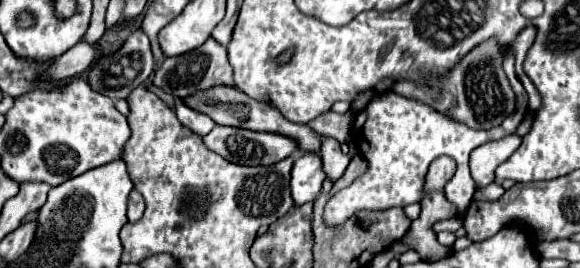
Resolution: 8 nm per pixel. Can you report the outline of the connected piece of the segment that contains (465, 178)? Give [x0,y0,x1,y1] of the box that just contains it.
[323,55,528,227]

